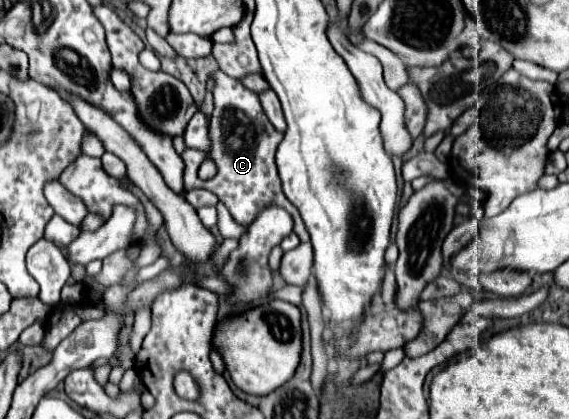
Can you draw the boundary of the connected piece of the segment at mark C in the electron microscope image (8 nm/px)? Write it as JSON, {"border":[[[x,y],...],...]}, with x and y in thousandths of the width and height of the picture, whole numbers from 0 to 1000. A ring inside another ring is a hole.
{"border":[[[381,169],[374,189],[378,189],[378,212],[374,212],[378,260],[367,284],[371,351],[364,365],[346,356],[329,356],[318,365],[318,379],[325,394],[325,413],[322,413],[325,456],[353,446],[378,461],[385,480],[402,499],[409,523],[424,537],[441,537],[466,494],[476,494],[476,489],[497,494],[501,504],[511,508],[518,527],[518,556],[525,561],[525,570],[543,575],[543,556],[533,537],[533,523],[522,494],[511,489],[511,480],[494,456],[494,427],[483,394],[483,360],[490,337],[497,332],[497,317],[480,308],[480,298],[466,279],[462,255],[452,236],[452,222],[438,217],[424,193],[395,179],[392,169]],[[360,379],[371,379],[381,399],[378,422],[364,432],[350,427],[346,418]]]}

